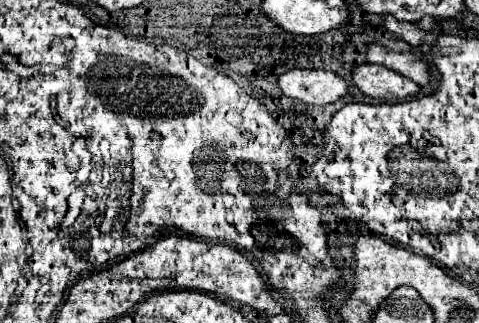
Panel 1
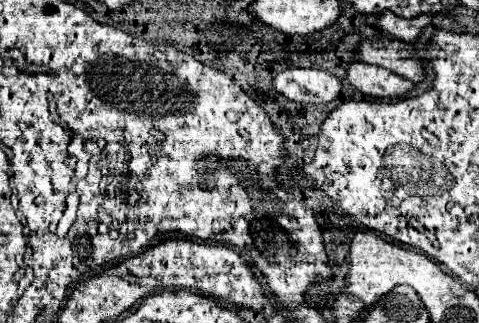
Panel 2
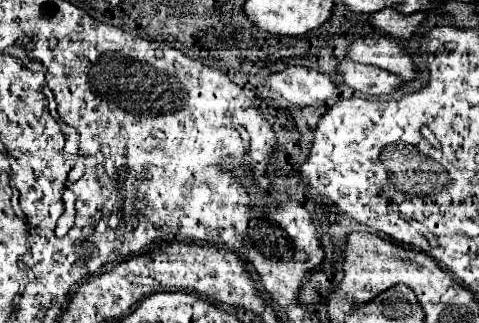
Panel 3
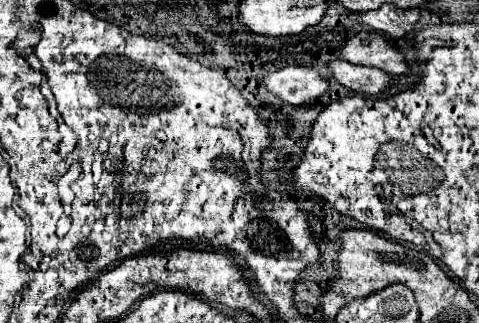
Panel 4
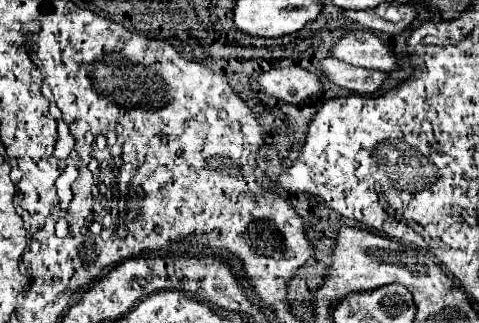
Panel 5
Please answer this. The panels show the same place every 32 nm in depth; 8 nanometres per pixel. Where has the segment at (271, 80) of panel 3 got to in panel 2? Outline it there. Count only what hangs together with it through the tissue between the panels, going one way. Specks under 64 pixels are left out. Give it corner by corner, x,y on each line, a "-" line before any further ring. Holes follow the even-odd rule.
288,68
272,78
272,88
298,104
328,104
340,96
342,84
336,76
312,68

